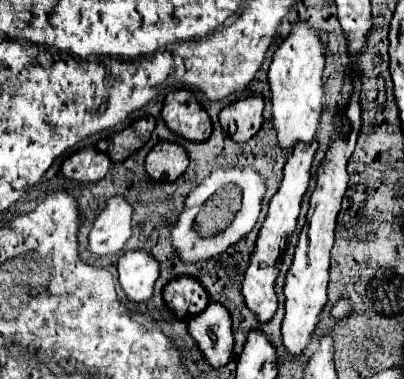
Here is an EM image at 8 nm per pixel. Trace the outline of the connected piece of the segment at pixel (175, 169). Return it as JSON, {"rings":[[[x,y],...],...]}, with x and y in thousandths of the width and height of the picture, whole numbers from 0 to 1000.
{"rings":[[[394,375],[379,385],[379,396],[364,406],[359,449],[374,470],[433,480],[468,438],[463,401],[428,375]]]}

